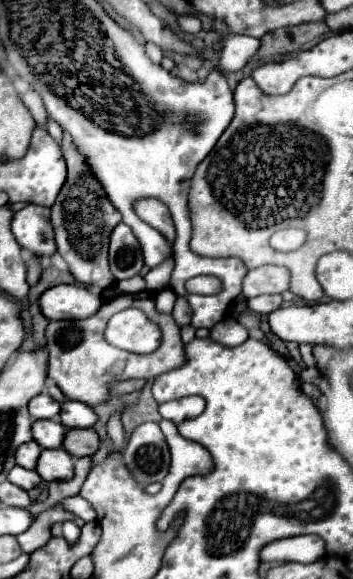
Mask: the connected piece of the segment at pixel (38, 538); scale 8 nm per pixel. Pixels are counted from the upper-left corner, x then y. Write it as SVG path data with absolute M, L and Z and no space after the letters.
M53 506L53 508L49 508L49 510L45 510L43 514L37 516L35 524L31 524L31 526L33 526L31 530L27 530L27 532L23 532L23 534L17 536L17 542L19 542L21 550L27 552L27 554L31 554L31 552L43 548L43 546L49 542L49 538L51 538L49 526L51 526L53 522L65 522L65 520L73 520L80 528L85 524L81 518L65 512L61 506Z

